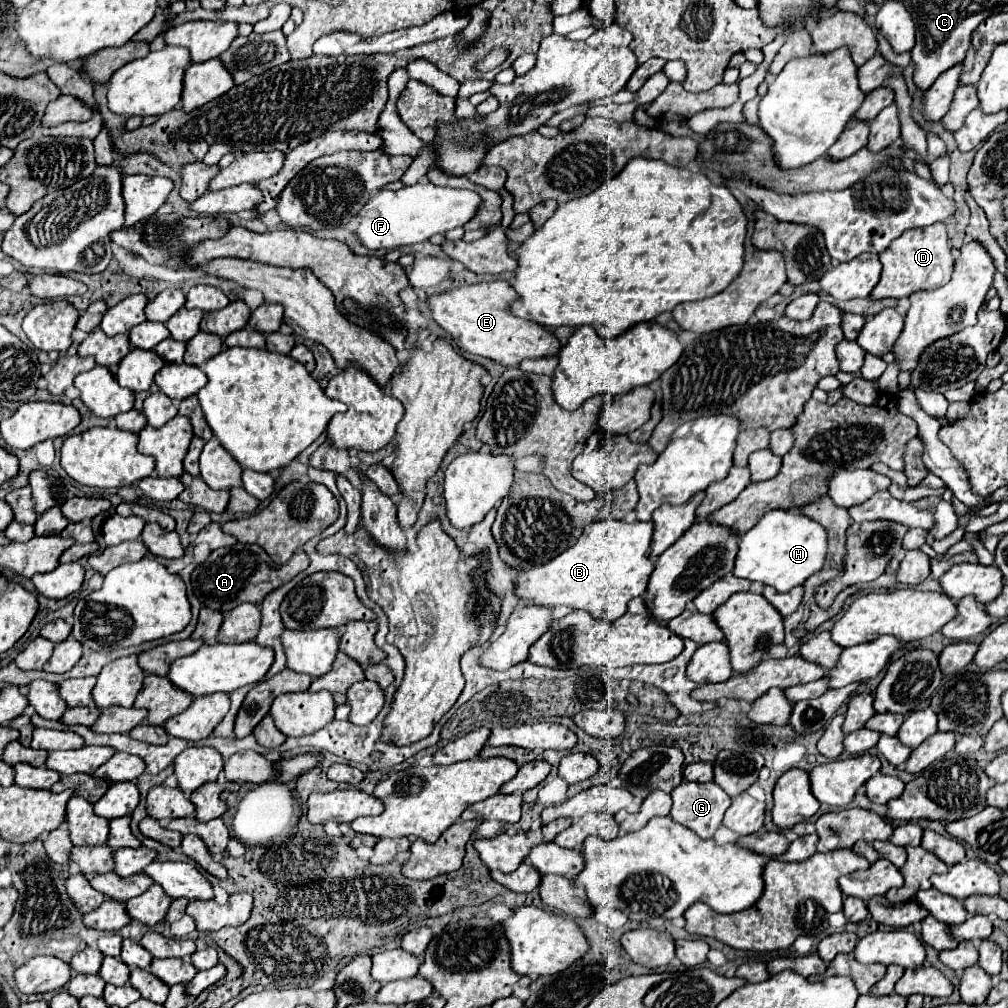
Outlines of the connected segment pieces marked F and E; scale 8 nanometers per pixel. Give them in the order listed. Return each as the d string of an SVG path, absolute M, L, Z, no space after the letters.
M416 183L398 191L380 189L358 211L358 227L354 229L354 235L366 249L398 249L422 243L436 233L464 227L466 221L474 217L480 203L482 199L474 191L438 187L432 183Z
M506 281L492 283L474 283L450 289L446 293L430 295L428 307L432 311L432 319L452 335L454 343L472 355L480 355L492 359L504 367L516 367L522 359L538 359L556 355L560 349L558 339L546 329L534 325L532 321L522 321L508 313L506 305L518 297L514 289Z

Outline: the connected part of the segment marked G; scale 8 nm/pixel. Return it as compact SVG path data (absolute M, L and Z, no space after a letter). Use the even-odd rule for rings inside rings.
M688 781L680 783L672 791L672 799L674 799L674 805L672 805L670 817L676 823L682 823L684 827L692 829L702 839L710 839L714 835L714 831L722 825L722 817L724 817L726 809L732 803L732 799L720 789L720 785L716 785L716 783L688 783Z

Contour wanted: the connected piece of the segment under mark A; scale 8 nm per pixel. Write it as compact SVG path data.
M236 543L232 547L222 547L218 551L212 551L210 557L196 565L192 571L192 591L200 599L200 603L214 611L230 611L240 603L260 603L270 591L282 587L294 575L304 571L308 567L308 557L304 551L290 557L290 561L282 567L272 567L268 553L258 545L244 545Z

